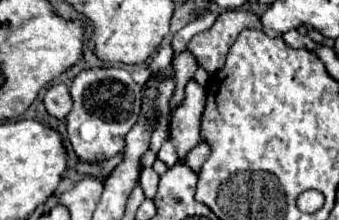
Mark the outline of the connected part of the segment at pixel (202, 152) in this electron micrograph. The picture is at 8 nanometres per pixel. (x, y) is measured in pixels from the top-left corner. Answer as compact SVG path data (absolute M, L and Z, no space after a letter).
M199 143L193 151L189 151L189 155L185 157L185 163L187 163L193 171L199 171L201 165L205 163L205 159L209 157L209 151L211 151L209 143Z

